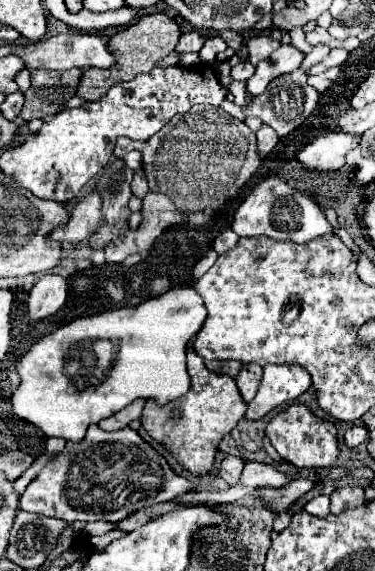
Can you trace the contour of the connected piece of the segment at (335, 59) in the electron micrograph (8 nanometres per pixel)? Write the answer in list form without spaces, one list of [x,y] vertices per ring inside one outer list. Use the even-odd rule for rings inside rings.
[[[334,48],[334,50],[330,50],[330,54],[328,54],[322,62],[314,64],[314,66],[308,68],[306,72],[308,72],[308,74],[316,74],[316,72],[322,72],[322,70],[326,70],[326,68],[330,68],[330,66],[342,66],[344,62],[346,62],[346,52],[340,50],[340,48]]]

